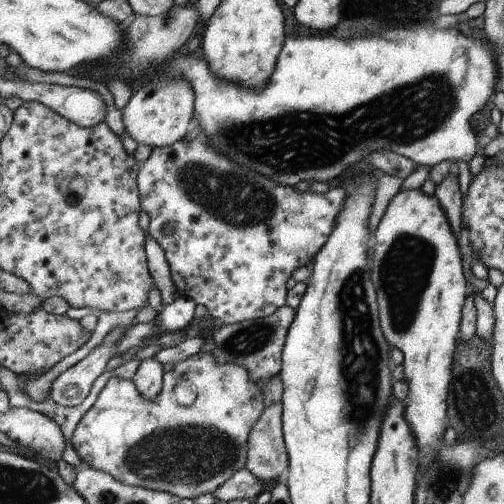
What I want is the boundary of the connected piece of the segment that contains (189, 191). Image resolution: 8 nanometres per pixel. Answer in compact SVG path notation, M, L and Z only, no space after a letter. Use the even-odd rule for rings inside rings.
M203 137L191 141L184 138L172 146L153 148L149 158L140 164L139 187L148 234L164 250L176 291L206 306L210 316L226 325L266 318L284 306L286 280L290 274L294 276L298 266L306 266L322 250L348 198L344 188L318 194L276 184L272 178L238 166L212 150ZM164 226L172 226L172 232L166 234Z

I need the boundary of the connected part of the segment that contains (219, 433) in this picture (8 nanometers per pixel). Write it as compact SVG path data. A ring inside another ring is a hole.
M200 352L190 357L183 359L177 363L164 364L162 374L162 388L160 394L154 398L154 400L146 400L144 396L140 396L138 388L136 388L132 380L125 380L118 376L111 376L108 382L103 386L101 392L96 398L94 405L82 416L74 435L70 442L74 446L74 450L78 452L78 456L83 460L83 465L92 467L93 469L107 472L111 474L122 484L144 487L146 489L152 489L154 491L166 491L167 493L179 496L181 499L193 499L196 496L202 494L210 494L216 492L222 484L226 484L228 480L235 475L235 473L244 470L248 462L248 436L251 435L252 428L254 428L254 422L259 423L258 416L262 412L262 390L258 388L258 384L254 384L248 376L248 370L244 366L238 366L234 362L228 362L228 364L216 364L214 360L214 354L212 352ZM183 380L190 380L192 384L197 388L196 400L190 404L190 406L180 405L176 402L174 396L174 387L176 384Z

